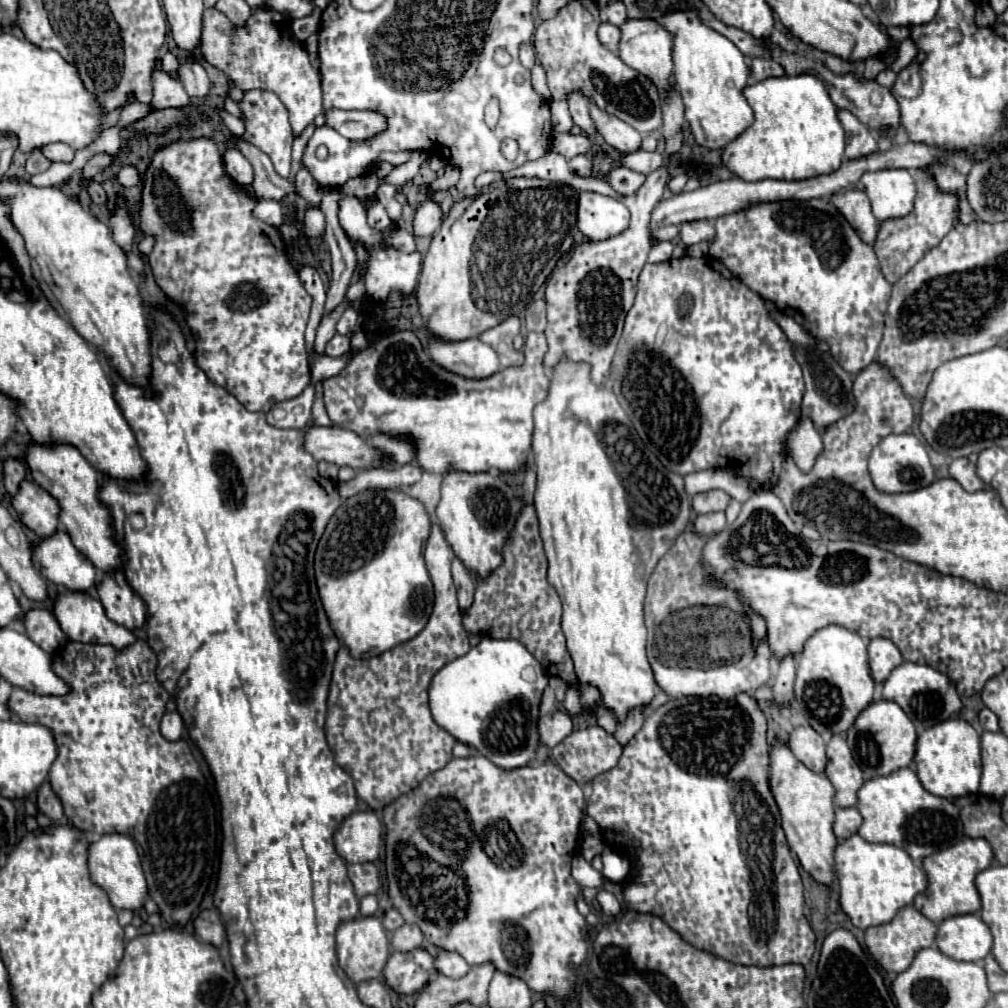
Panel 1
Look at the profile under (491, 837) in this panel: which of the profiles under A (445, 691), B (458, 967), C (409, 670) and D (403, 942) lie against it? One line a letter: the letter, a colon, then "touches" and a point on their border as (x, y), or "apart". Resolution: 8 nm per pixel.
A: touches (500, 765)
B: touches (457, 953)
C: touches (418, 783)
D: touches (419, 927)

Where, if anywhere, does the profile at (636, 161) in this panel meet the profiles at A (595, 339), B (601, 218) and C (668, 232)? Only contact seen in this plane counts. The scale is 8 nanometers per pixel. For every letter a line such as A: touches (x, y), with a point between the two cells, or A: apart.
A: touches (656, 169)
B: apart
C: apart

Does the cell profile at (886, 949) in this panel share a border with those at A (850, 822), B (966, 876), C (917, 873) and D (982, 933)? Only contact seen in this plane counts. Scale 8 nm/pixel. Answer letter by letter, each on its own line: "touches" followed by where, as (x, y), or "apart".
A: apart
B: touches (923, 914)
C: touches (892, 919)
D: touches (935, 935)

